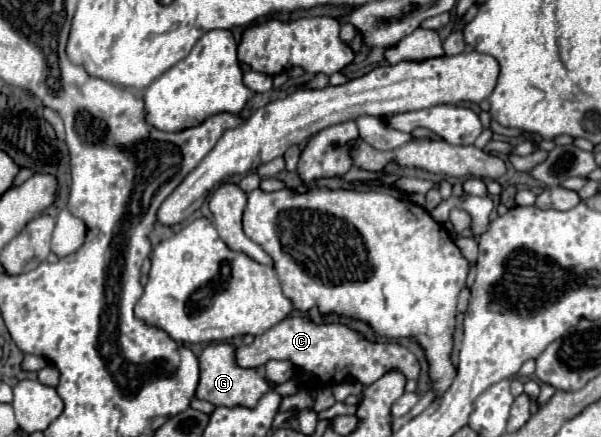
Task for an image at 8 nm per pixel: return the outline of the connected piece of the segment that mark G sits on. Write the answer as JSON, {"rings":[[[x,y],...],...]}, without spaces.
{"rings":[[[230,344],[206,346],[198,360],[200,360],[200,382],[198,382],[198,388],[196,388],[196,398],[208,400],[214,406],[254,408],[258,404],[258,400],[268,390],[276,390],[282,396],[296,394],[301,390],[300,384],[295,380],[290,380],[272,388],[258,370],[244,370],[244,368],[236,366],[236,362],[234,362],[234,346],[230,346]]]}

